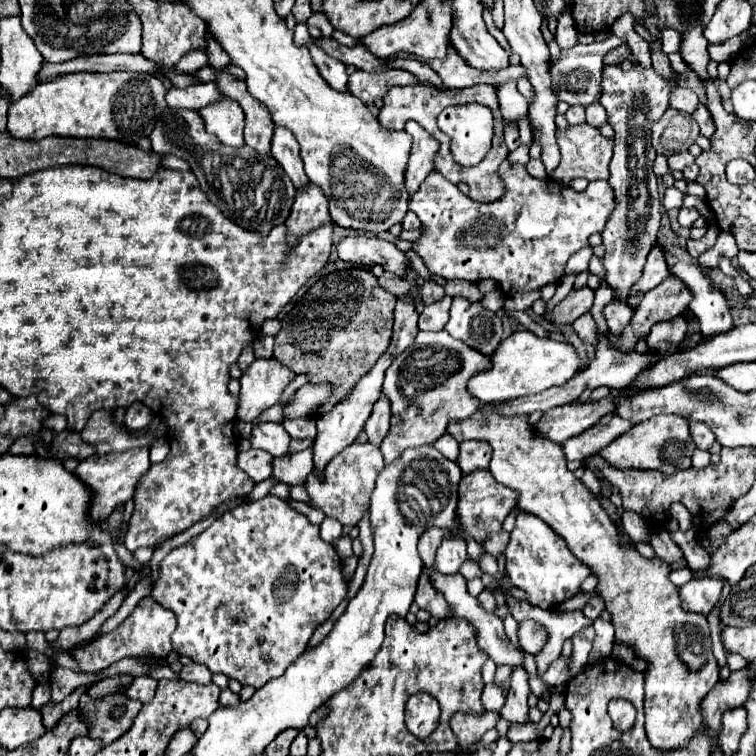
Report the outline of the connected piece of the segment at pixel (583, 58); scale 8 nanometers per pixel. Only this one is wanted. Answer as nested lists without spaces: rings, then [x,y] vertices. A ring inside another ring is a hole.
[[[609,34],[607,40],[603,42],[593,42],[593,44],[577,44],[571,50],[563,50],[561,58],[557,62],[551,62],[551,76],[553,76],[553,88],[559,92],[559,98],[569,102],[569,104],[581,104],[589,106],[597,102],[597,96],[601,96],[601,64],[603,56],[623,44],[621,38]]]

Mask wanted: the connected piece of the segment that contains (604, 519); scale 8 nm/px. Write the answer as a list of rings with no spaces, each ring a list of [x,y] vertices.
[[[485,404],[479,412],[475,412],[467,420],[454,420],[449,424],[449,433],[457,442],[465,440],[483,440],[493,448],[491,458],[491,472],[497,482],[501,482],[507,488],[513,488],[519,492],[519,508],[539,516],[543,522],[547,522],[559,536],[565,538],[569,550],[587,566],[593,568],[593,572],[599,576],[597,592],[605,600],[605,608],[613,616],[615,626],[615,640],[629,644],[635,648],[637,656],[649,660],[647,676],[645,676],[645,730],[649,742],[659,750],[673,750],[689,742],[689,738],[701,730],[701,714],[699,714],[699,702],[703,696],[715,686],[719,680],[719,664],[711,650],[711,638],[709,638],[709,624],[707,618],[699,612],[685,612],[679,599],[679,588],[669,580],[671,566],[659,558],[647,560],[637,550],[631,550],[629,546],[619,542],[619,534],[599,500],[585,488],[581,480],[573,476],[567,468],[567,460],[563,454],[563,448],[545,436],[541,436],[531,424],[529,416],[501,416],[499,412],[493,412],[501,404]]]

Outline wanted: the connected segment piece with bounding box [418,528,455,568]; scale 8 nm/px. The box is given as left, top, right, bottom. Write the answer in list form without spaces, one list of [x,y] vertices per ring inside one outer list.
[[[427,528],[418,542],[418,552],[421,556],[423,565],[426,568],[433,568],[437,548],[441,546],[441,540],[449,534],[455,534],[453,530],[447,528]]]

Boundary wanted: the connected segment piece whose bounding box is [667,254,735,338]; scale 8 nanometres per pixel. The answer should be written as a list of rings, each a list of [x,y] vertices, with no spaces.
[[[667,254],[667,262],[669,262],[669,272],[679,276],[693,292],[689,310],[699,318],[701,334],[705,338],[711,338],[721,332],[729,332],[729,328],[733,328],[735,324],[731,318],[731,310],[725,302],[725,296],[709,284],[699,264],[681,262],[671,254]]]

